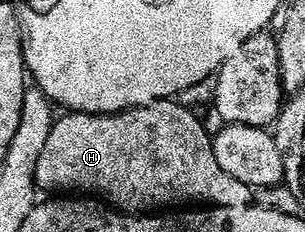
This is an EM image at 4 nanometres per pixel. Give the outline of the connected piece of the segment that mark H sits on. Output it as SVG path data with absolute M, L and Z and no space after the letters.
M170 99L138 108L133 129L129 129L128 112L112 115L66 112L62 121L61 118L54 120L47 147L43 147L43 155L39 155L36 184L42 190L70 189L73 192L70 194L73 195L96 195L126 215L149 215L154 211L173 211L178 207L230 209L252 206L254 190L239 183L239 179L231 179L231 175L227 175L227 171L219 167L211 133L205 130L204 123L191 110L184 109L177 103Z

